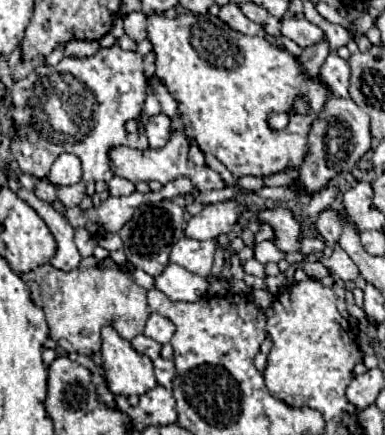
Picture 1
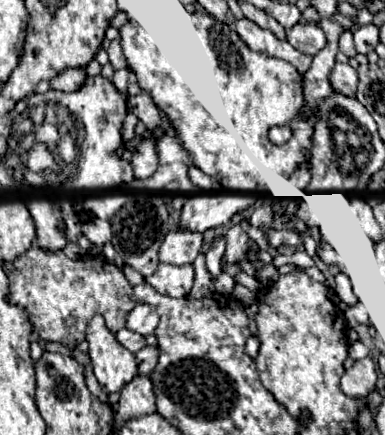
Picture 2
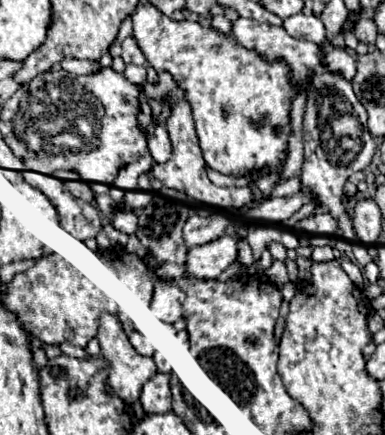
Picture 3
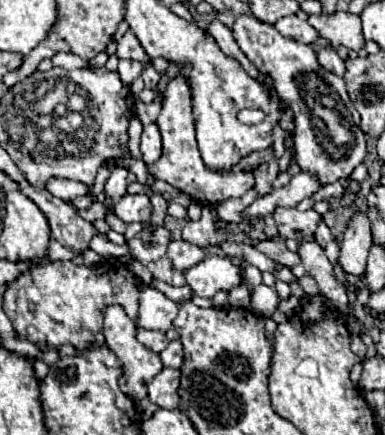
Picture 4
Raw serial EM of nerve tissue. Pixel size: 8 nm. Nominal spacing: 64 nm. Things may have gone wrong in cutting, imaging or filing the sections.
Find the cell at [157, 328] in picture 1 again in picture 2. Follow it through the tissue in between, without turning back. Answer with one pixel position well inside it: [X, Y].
[144, 319]

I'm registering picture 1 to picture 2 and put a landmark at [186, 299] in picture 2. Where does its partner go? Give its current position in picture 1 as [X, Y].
[203, 303]

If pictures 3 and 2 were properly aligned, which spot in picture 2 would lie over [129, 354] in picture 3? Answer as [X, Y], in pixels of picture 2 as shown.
[116, 348]

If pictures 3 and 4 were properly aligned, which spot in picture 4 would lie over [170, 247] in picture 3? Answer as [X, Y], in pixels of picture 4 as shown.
[159, 264]

